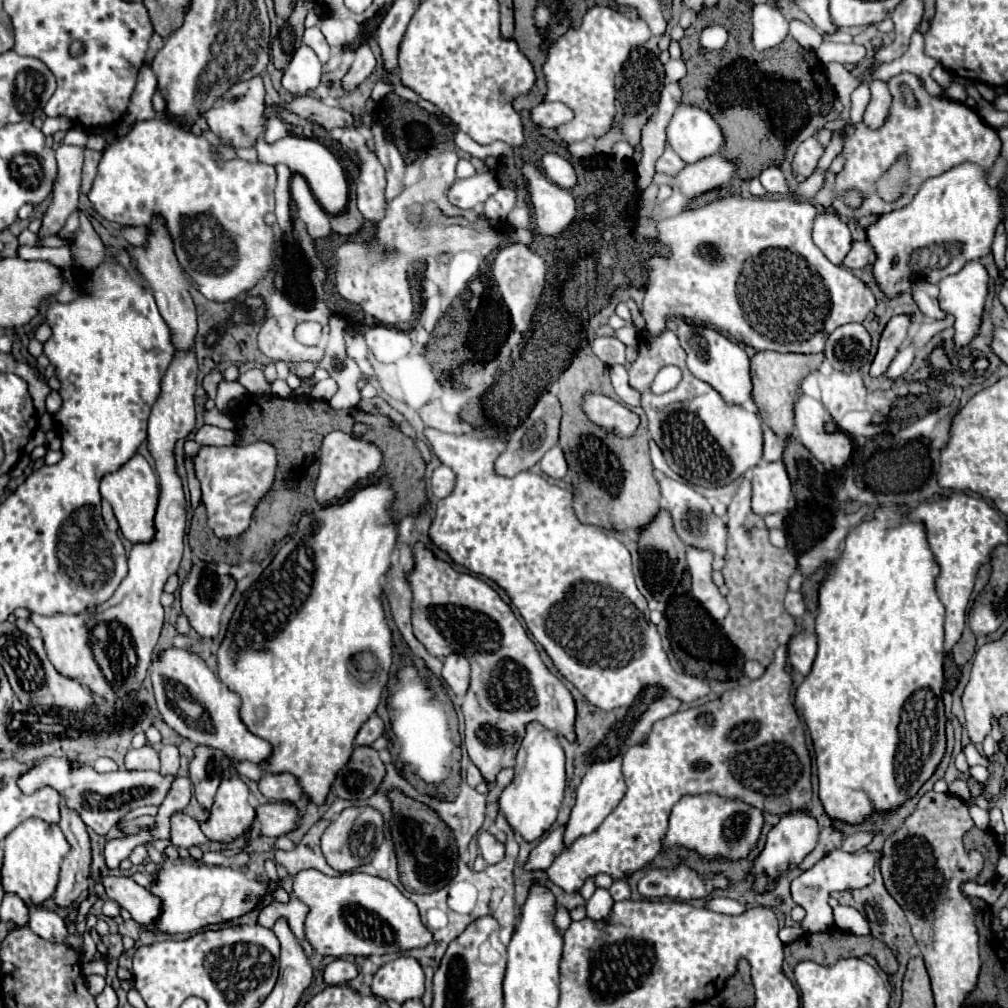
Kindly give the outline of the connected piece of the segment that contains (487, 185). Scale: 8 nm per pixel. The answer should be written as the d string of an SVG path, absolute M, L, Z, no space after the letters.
M486 170L478 172L470 178L456 180L448 190L448 200L458 208L474 208L476 204L486 202L488 196L492 196L500 188L496 174Z

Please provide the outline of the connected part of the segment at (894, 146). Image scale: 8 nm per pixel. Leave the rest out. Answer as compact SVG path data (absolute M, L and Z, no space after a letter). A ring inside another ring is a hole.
M914 74L894 76L888 84L890 84L892 98L894 98L888 122L878 130L870 130L860 122L852 130L848 130L850 134L846 134L846 144L842 148L842 156L846 158L846 164L844 164L842 172L836 176L836 192L834 192L834 204L832 204L836 214L840 214L842 218L860 218L860 216L868 216L868 214L894 212L894 210L910 204L910 200L918 192L920 184L924 180L932 178L934 174L942 174L942 172L954 168L956 162L974 162L978 166L982 164L984 170L990 170L994 160L1000 154L1002 144L1000 144L1000 138L996 136L996 132L990 126L986 126L980 120L980 116L976 112L972 112L970 108L966 108L964 104L952 102L946 96L938 96L938 98L930 96ZM904 84L912 90L912 94L918 102L916 106L906 106L904 94L902 94ZM900 154L908 154L908 160L910 160L908 188L906 188L906 194L902 198L898 198L896 202L884 202L876 194L872 184L876 184L876 180L894 164L894 160ZM846 190L862 192L864 200L862 200L860 208L850 208L844 204L842 196L846 194Z

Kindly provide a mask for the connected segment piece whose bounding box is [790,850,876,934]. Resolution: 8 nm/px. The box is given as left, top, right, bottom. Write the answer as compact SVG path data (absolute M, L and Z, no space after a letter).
M834 850L828 856L824 856L814 868L802 872L798 878L792 880L792 900L806 910L806 916L801 922L801 927L810 934L826 932L832 924L832 908L828 906L828 896L834 890L854 890L864 888L872 882L872 870L876 866L874 852L862 852L862 854L848 854L844 850Z

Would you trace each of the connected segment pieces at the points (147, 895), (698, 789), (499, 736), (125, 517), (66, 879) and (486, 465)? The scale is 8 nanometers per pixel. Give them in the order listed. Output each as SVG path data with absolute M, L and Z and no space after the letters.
M104 874L98 876L98 880L106 886L106 896L126 908L138 924L152 926L158 922L158 916L162 914L162 900L136 884L130 876Z
M782 646L782 648L778 648L778 650L774 652L774 660L772 660L770 666L766 668L766 672L764 672L760 678L752 680L748 686L736 686L736 688L724 692L722 698L718 698L718 700L706 702L706 704L702 704L702 706L696 706L696 708L690 708L690 710L684 710L684 712L676 712L676 714L672 714L672 716L656 722L654 728L652 728L652 732L650 732L650 736L648 736L648 740L646 740L644 744L640 744L640 746L630 746L630 748L624 752L622 772L624 772L624 780L626 780L628 790L626 790L624 798L620 800L620 804L614 808L614 812L612 812L592 834L586 834L586 836L580 836L578 840L574 840L574 844L572 844L570 848L566 848L566 850L554 860L554 864L546 870L546 874L550 876L550 880L552 880L554 884L558 884L558 886L560 886L562 890L566 890L566 892L576 892L576 890L582 888L582 884L584 884L586 878L596 876L596 874L600 874L600 872L606 872L606 874L610 874L614 880L618 880L618 878L622 878L626 872L638 872L638 870L646 868L648 862L650 862L650 860L660 852L660 848L662 848L662 840L664 840L664 834L666 834L666 830L668 830L668 816L670 816L672 806L674 806L684 794L714 792L714 794L720 794L720 796L726 796L726 798L740 798L740 800L744 800L744 802L748 802L748 804L752 804L752 806L756 806L756 808L760 808L762 812L768 812L768 814L788 814L788 812L800 812L800 810L810 812L810 800L812 800L812 782L810 782L812 772L810 772L810 764L812 764L812 760L808 762L810 754L808 754L806 740L804 740L804 726L802 726L802 722L800 722L794 706L792 706L790 690L792 690L792 678L790 678L790 674L786 672L786 646Z
M424 544L414 546L414 568L408 576L414 600L412 600L412 628L418 642L432 654L432 656L448 656L450 652L466 656L472 666L472 682L464 696L462 712L466 720L464 728L464 744L468 750L470 760L478 766L486 782L494 782L496 774L502 768L512 768L518 746L522 742L526 724L538 720L548 730L574 740L574 698L570 690L544 666L534 642L524 632L522 624L516 620L510 606L492 590L484 580L474 578L472 574L458 574L448 562L440 562L434 558Z
M134 454L122 468L106 474L100 480L100 494L106 498L116 514L124 538L130 542L146 542L154 536L154 514L158 502L158 478L154 468L142 454Z
M60 798L60 822L58 826L62 828L70 852L62 860L60 868L60 882L54 892L54 900L58 906L72 906L78 896L84 890L90 890L94 880L90 874L90 864L92 864L92 850L90 850L90 838L86 824L74 812L72 808L66 806L66 798Z
M426 428L426 438L430 440L432 444L432 450L434 454L440 458L442 464L450 466L456 474L456 488L454 492L448 496L448 498L442 498L438 500L438 508L436 508L436 518L432 520L432 526L428 530L428 536L430 536L430 542L436 544L442 552L446 552L450 556L450 560L466 570L470 570L472 574L480 574L484 578L490 578L494 580L510 598L510 602L516 606L516 610L520 612L520 616L524 618L528 630L532 632L534 640L538 644L542 644L542 648L546 650L546 654L552 658L556 670L568 680L572 682L580 692L582 696L594 704L596 708L600 710L614 710L614 708L620 708L620 706L630 706L634 702L634 698L638 696L638 692L644 688L644 686L650 686L650 684L656 684L656 686L664 686L668 692L674 690L676 686L676 678L674 678L674 672L672 672L672 666L668 662L668 656L662 648L662 642L660 642L660 636L656 632L656 626L650 624L650 610L648 610L648 604L646 604L646 598L640 594L640 590L636 588L634 584L634 574L632 574L632 562L630 562L630 552L626 550L626 546L604 534L598 526L592 526L592 524L582 524L576 514L574 514L574 508L572 508L572 492L570 490L564 490L564 488L558 488L556 484L548 484L542 476L538 474L532 474L532 472L520 472L518 476L500 476L494 472L494 460L500 456L498 448L494 442L488 442L486 438L476 438L476 440L464 440L464 438L474 438L474 436L468 436L468 434L462 434L462 436L454 436L454 434L444 434L444 432L438 432L434 428Z

